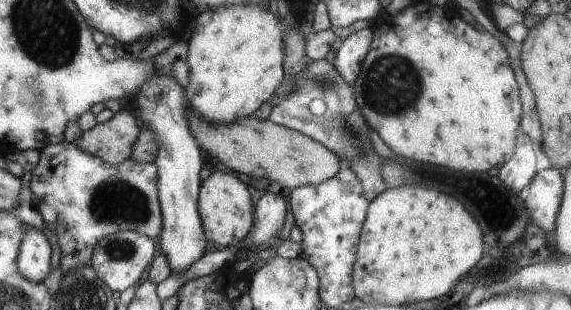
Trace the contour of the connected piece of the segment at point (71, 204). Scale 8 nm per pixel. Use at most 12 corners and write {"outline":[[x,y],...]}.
{"outline":[[65,141],[31,171],[63,275],[131,230],[157,240],[153,163],[107,166]]}

